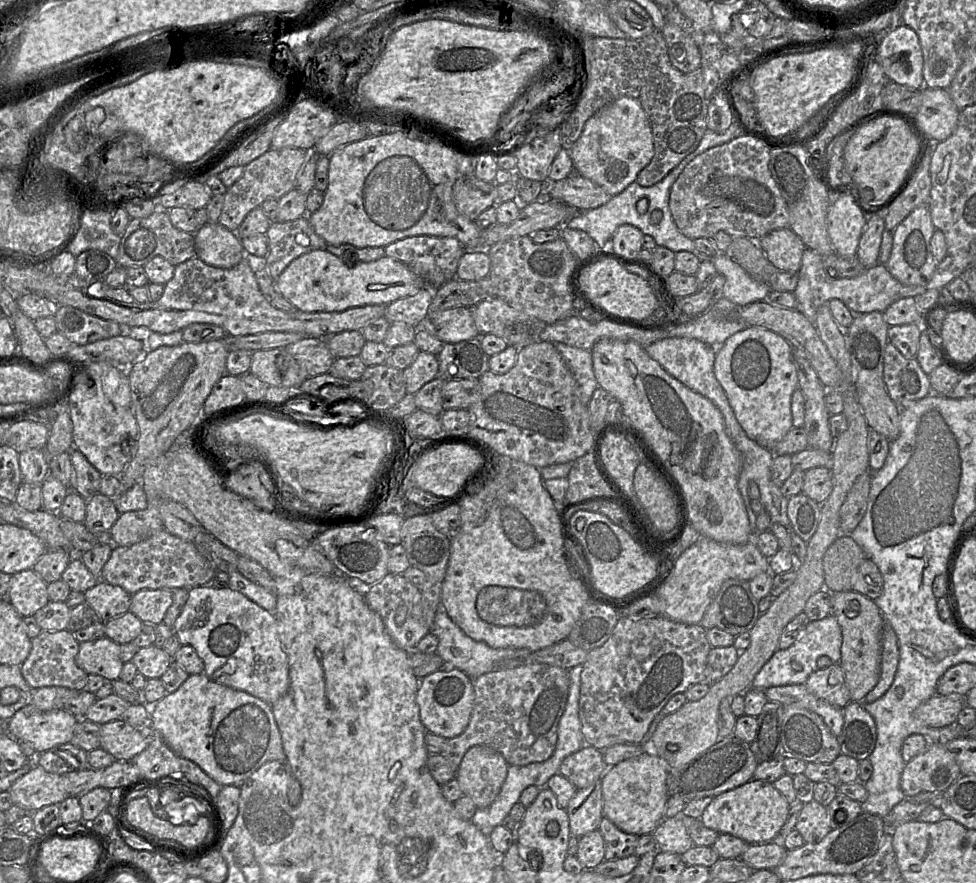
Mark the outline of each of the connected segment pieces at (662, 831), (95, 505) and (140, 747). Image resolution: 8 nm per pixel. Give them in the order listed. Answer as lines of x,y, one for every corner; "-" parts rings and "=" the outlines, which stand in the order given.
677,815
665,818
652,833
657,851
683,854
694,846
681,818
=
98,492
87,500
84,523
92,533
110,531
119,515
114,499
=
116,719
100,724
100,748
109,752
115,760
133,760
147,747
147,739
141,734
141,729
131,726
122,719

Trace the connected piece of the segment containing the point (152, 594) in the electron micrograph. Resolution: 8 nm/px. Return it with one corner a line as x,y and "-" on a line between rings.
143,589
131,596
130,611
141,621
160,624
173,602
169,589

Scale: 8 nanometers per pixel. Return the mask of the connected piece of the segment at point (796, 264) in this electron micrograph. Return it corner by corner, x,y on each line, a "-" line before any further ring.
789,227
776,229
755,241
776,269
799,272
806,247
792,229

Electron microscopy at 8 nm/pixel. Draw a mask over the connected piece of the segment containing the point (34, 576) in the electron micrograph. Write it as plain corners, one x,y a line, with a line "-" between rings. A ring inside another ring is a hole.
32,569
11,575
7,600
22,616
34,615
49,601
48,584

